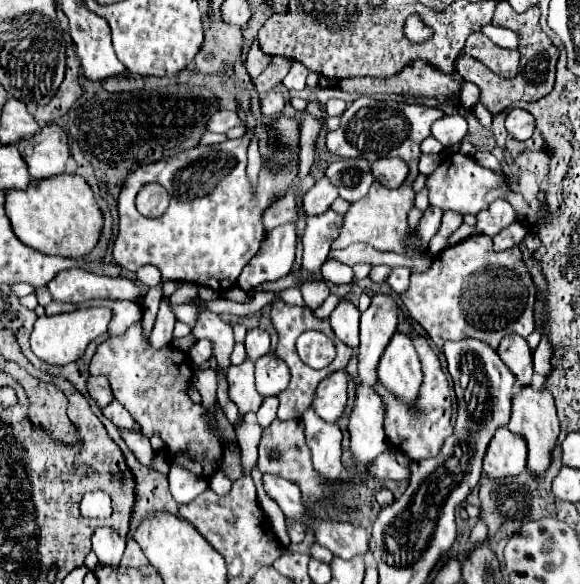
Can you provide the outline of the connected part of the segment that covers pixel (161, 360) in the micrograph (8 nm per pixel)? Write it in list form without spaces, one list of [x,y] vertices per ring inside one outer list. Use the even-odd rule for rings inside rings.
[[[138,323],[132,325],[122,337],[108,337],[98,345],[90,361],[90,375],[104,375],[110,381],[116,401],[130,411],[146,437],[160,433],[172,463],[204,479],[218,471],[220,441],[210,431],[202,407],[194,405],[186,393],[192,381],[192,363],[184,351],[172,345],[158,351],[152,349],[148,339],[142,337],[142,325]]]

